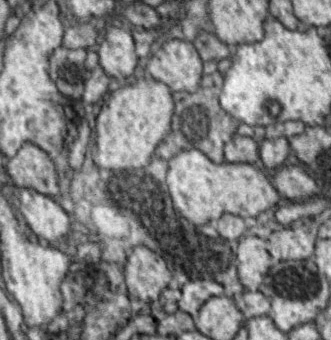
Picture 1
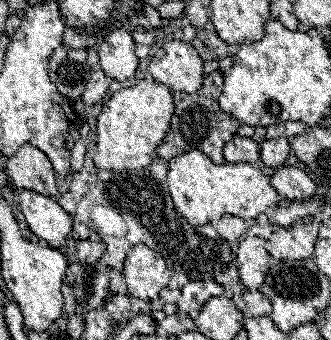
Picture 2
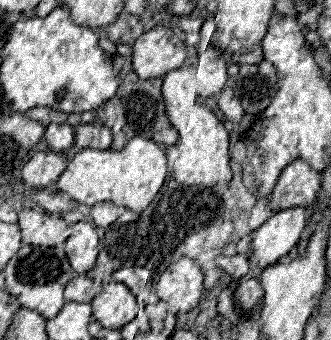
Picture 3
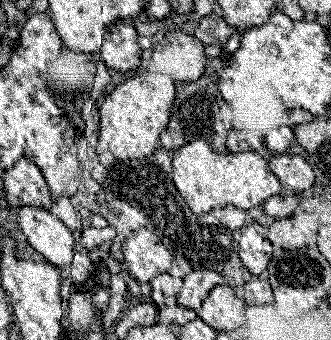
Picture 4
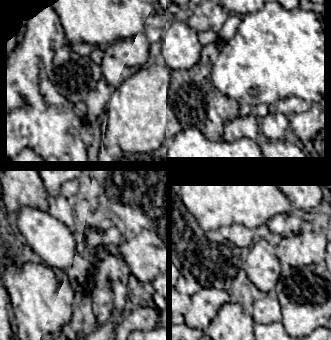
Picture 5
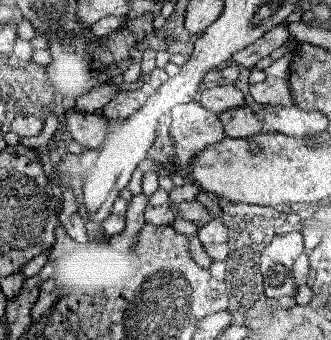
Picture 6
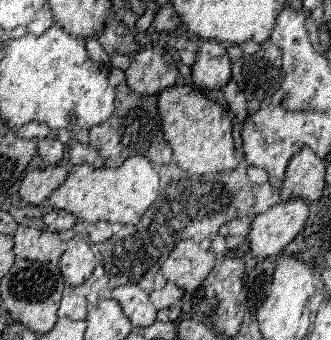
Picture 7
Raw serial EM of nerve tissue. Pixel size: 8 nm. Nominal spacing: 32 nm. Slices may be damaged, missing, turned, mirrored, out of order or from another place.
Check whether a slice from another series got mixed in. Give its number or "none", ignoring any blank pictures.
6

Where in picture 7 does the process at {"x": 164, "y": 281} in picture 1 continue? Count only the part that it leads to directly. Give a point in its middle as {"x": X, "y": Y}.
{"x": 188, "y": 266}

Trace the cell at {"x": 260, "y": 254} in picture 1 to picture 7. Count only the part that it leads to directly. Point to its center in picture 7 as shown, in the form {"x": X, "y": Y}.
{"x": 76, "y": 263}

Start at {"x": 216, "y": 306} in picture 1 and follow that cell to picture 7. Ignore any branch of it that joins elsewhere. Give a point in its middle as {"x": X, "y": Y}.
{"x": 106, "y": 324}

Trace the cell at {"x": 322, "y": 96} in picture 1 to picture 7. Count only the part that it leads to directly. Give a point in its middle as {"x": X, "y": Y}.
{"x": 49, "y": 79}

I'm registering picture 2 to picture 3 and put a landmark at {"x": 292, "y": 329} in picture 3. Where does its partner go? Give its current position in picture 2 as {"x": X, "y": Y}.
{"x": 33, "y": 314}

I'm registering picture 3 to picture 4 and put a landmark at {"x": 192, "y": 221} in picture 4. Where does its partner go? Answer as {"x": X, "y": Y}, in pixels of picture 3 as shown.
{"x": 145, "y": 219}

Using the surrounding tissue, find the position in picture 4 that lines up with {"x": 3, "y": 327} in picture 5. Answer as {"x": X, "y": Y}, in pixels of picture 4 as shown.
{"x": 5, "y": 328}

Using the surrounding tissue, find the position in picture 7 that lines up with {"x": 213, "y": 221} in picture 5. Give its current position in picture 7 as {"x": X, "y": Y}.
{"x": 127, "y": 216}

